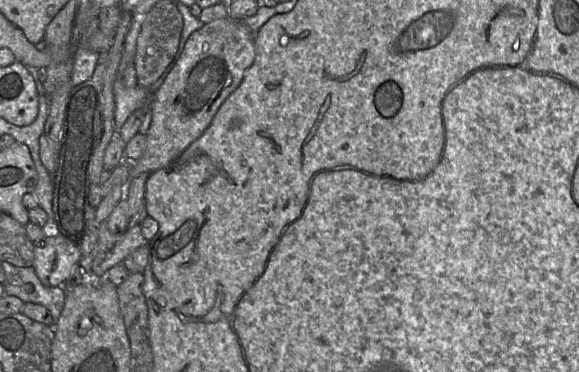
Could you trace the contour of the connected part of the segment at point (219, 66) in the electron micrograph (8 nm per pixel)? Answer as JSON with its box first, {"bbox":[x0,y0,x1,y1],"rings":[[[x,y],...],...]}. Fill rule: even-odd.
{"bbox":[130,16,255,179],"rings":[[[229,16],[204,24],[189,36],[175,66],[153,95],[152,121],[146,134],[145,150],[136,162],[130,164],[131,179],[142,173],[151,174],[167,167],[204,133],[222,103],[240,85],[245,71],[253,64],[254,36],[255,34],[243,20],[236,20]]]}

